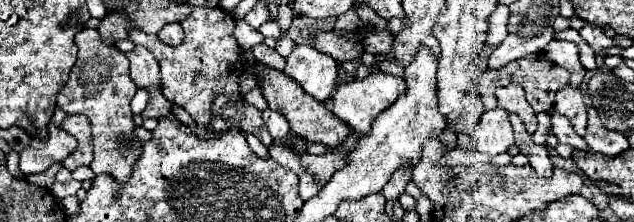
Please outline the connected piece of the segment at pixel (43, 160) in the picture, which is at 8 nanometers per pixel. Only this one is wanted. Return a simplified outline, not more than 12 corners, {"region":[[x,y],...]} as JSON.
{"region":[[48,124],[48,138],[32,138],[20,170],[40,174],[76,150],[74,136]]}

